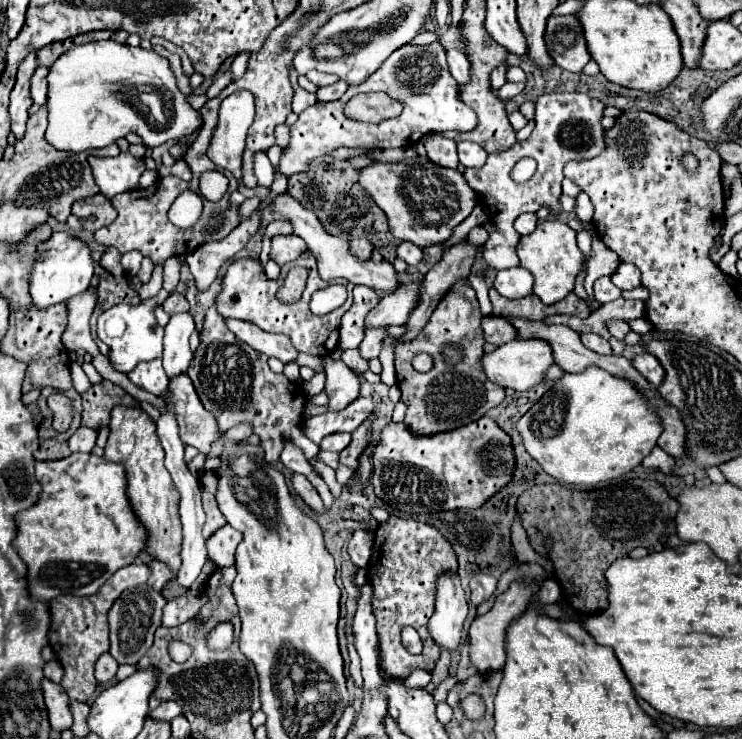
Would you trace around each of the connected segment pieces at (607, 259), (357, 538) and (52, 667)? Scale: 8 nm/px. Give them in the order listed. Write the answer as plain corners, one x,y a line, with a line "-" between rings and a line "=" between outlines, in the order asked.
594,232
592,234
592,252
588,258
588,268
586,268
586,278
584,278
584,288
586,288
590,298
592,298
594,280
598,280
600,276
612,274
618,264
620,264
620,258
610,248
606,248
602,244
600,236
=
356,530
348,542
348,554
358,568
366,568
372,556
372,538
366,530
=
48,662
46,668
44,668
44,674
46,674
46,678
50,678
52,682
60,682
62,676
64,676
64,668
60,666
60,662

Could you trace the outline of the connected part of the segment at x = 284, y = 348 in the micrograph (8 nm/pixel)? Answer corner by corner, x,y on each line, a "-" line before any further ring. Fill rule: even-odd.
226,320
226,324
234,336
238,336
250,348
254,348
266,356
274,356
284,364
294,362
298,356
298,350
292,346
290,338
284,334
262,332
260,328
256,328
256,324
248,324
244,320

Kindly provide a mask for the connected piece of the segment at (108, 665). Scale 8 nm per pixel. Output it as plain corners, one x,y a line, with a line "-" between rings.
106,652
104,656
100,656
100,660
96,662
96,680
100,684
110,684
114,680
114,674
118,670
116,660
112,660
112,656

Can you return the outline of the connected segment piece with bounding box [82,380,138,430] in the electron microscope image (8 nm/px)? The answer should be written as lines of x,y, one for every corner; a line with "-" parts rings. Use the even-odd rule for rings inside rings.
102,380
100,384
90,386
84,394
82,394
82,404
84,404
84,412
82,412
82,426
94,428
98,430
100,426
108,426
110,420
110,410
116,404
124,404
124,406
138,406
136,400
126,394
120,386

